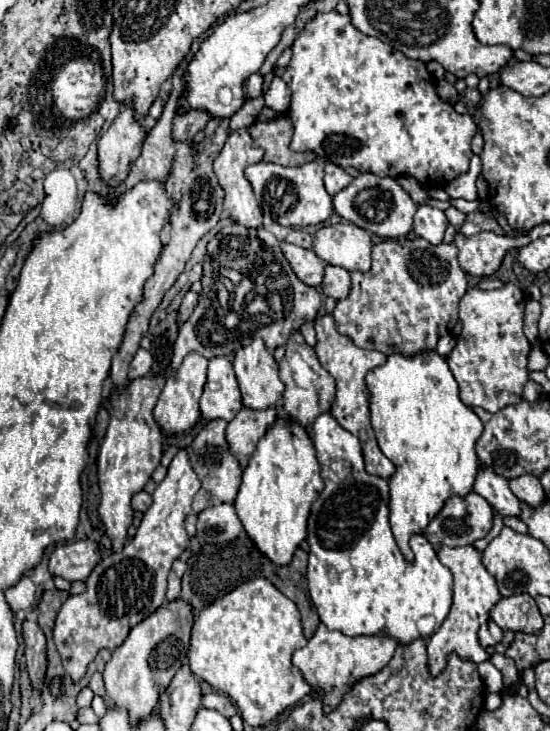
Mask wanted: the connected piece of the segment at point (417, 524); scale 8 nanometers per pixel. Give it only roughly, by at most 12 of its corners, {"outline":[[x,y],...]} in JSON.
{"outline":[[435,350],[371,370],[405,560],[477,474],[481,420]]}

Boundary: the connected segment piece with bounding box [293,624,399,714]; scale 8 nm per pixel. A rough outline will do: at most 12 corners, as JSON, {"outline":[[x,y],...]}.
{"outline":[[319,624],[293,654],[333,712],[393,656],[389,636],[349,638]]}

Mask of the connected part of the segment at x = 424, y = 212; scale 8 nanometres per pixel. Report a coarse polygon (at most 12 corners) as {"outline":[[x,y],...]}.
{"outline":[[417,208],[413,232],[439,246],[447,230],[443,210]]}

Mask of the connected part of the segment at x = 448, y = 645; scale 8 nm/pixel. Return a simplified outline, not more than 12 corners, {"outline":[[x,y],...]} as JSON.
{"outline":[[475,546],[439,548],[453,574],[453,604],[427,642],[437,676],[449,652],[475,664],[477,640],[501,600]]}

